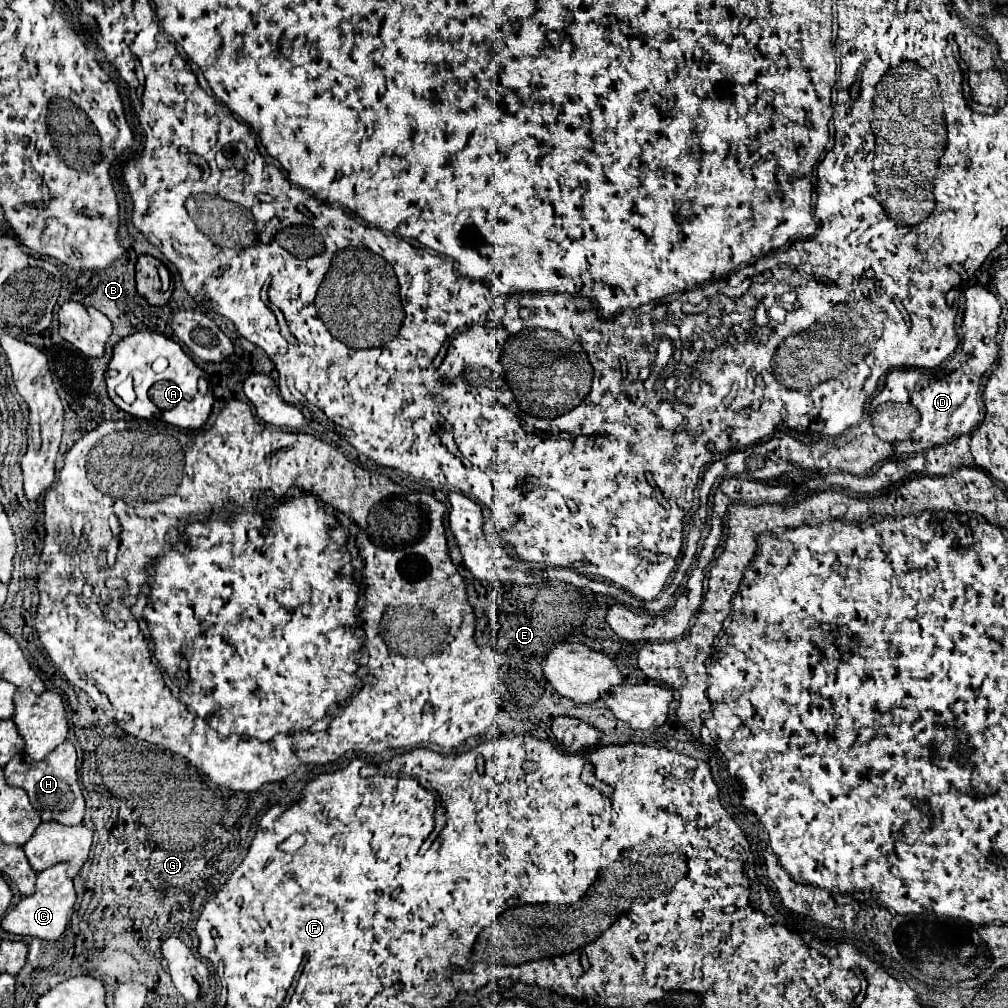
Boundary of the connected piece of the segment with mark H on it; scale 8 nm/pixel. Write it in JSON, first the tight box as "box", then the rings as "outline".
{"box":[4,740,84,826],"outline":[[[66,740],[62,746],[58,746],[50,756],[46,756],[40,762],[32,760],[26,754],[18,754],[6,764],[4,774],[6,774],[6,782],[10,786],[18,786],[18,788],[26,790],[32,806],[40,812],[42,822],[54,820],[54,822],[60,822],[64,826],[76,826],[82,822],[82,818],[84,818],[84,796],[82,796],[80,784],[78,784],[76,748],[72,742]]]}

